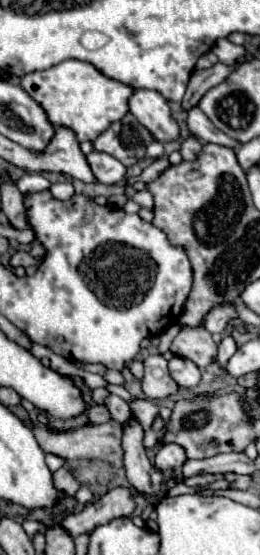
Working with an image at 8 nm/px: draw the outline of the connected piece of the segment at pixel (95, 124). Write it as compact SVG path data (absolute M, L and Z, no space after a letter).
M65 60L53 68L25 74L21 78L21 88L39 102L39 106L43 106L53 126L71 128L77 142L95 140L103 130L107 130L107 126L121 120L129 112L127 98L133 92L131 86L105 78L89 62L81 60Z

